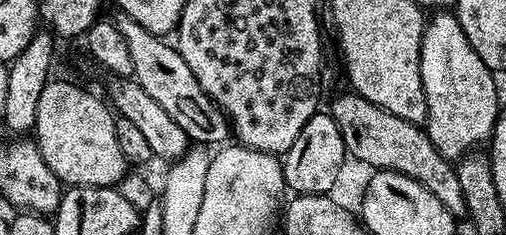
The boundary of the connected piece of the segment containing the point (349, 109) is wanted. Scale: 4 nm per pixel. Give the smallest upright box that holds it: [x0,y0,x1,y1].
[329,94,467,218]

